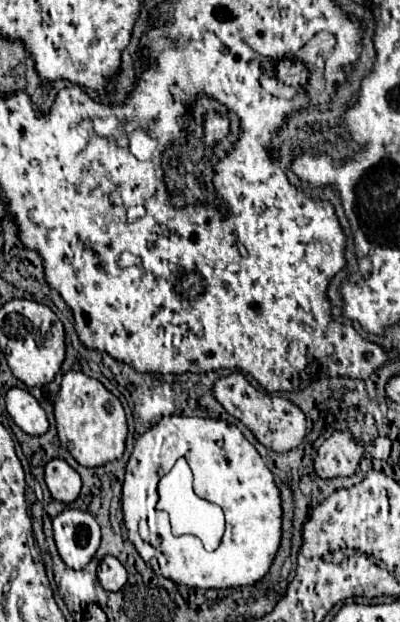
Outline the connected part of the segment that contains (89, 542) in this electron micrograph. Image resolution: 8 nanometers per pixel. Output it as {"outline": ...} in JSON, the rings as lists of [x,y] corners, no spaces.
{"outline":[[[65,509],[53,519],[53,533],[59,555],[71,569],[83,569],[99,549],[99,523],[87,511]]]}

